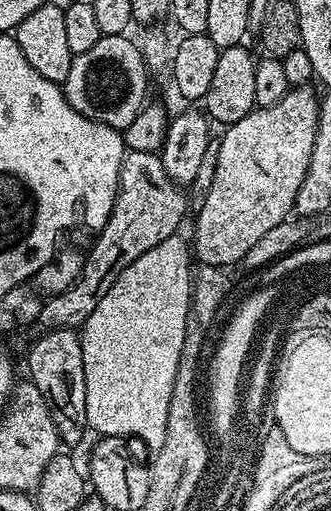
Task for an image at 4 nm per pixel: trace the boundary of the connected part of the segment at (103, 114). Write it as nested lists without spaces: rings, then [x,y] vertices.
[[[129,35],[104,36],[96,42],[96,46],[84,50],[84,54],[75,56],[72,70],[68,70],[68,78],[64,85],[66,100],[80,114],[96,122],[104,122],[108,126],[125,130],[136,122],[136,114],[147,103],[146,76],[148,69],[142,56],[141,47],[129,40]]]

